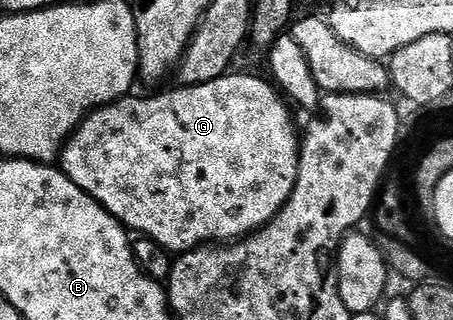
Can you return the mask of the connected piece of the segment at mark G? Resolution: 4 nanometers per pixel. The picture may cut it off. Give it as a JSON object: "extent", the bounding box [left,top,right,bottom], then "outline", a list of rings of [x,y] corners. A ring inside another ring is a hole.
{"extent":[59,75,301,253],"outline":[[[220,75],[215,81],[197,83],[193,87],[177,85],[174,91],[165,91],[162,95],[153,95],[150,99],[133,99],[126,97],[107,103],[97,110],[89,112],[85,120],[69,137],[64,150],[59,156],[59,166],[79,189],[83,189],[99,205],[114,215],[130,232],[146,239],[159,241],[171,253],[194,251],[202,245],[225,245],[230,241],[243,239],[261,228],[268,226],[274,217],[287,205],[295,183],[299,177],[301,160],[301,139],[297,127],[293,124],[293,115],[289,112],[290,104],[283,98],[282,92],[268,78],[260,79],[257,75]]]}

